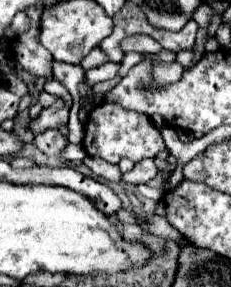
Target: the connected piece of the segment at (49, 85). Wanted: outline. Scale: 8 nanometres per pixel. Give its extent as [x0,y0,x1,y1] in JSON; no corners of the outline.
[45,78,72,97]

